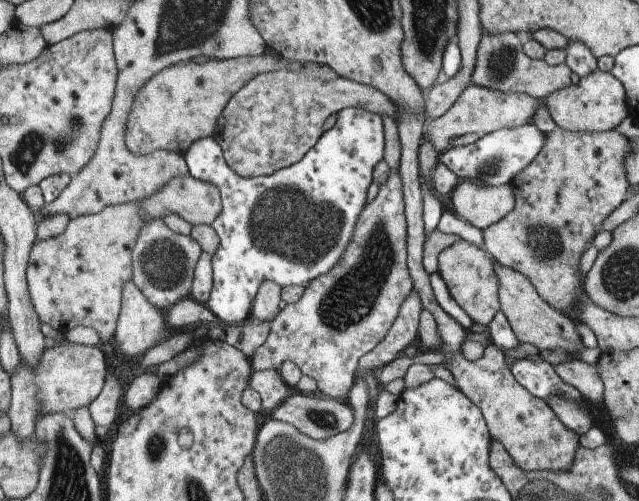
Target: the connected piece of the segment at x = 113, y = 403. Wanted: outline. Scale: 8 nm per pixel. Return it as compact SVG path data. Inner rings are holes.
M108 369L107 377L102 389L96 400L89 404L92 420L95 426L112 426L118 418L118 408L124 391L113 374L112 369Z

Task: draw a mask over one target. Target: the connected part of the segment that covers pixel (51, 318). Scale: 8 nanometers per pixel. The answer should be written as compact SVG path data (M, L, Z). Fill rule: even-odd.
M188 175L171 178L162 189L158 189L149 197L108 205L96 214L70 219L67 229L61 235L45 241L36 240L29 254L27 285L38 318L62 333L78 325L92 327L101 336L100 347L105 348L103 346L109 345L107 341L115 334L117 327L123 284L132 281L131 252L145 219L163 219L166 215L177 214L192 226L211 225L222 209L223 202L216 185Z

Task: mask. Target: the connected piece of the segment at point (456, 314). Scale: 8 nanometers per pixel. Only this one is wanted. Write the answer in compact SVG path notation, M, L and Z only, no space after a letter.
M434 271L429 276L429 279L438 304L444 309L444 312L446 312L448 316L451 316L466 332L481 333L481 331L489 329L488 325L484 326L484 324L475 323L470 316L458 306L458 303L452 298L444 279L438 271Z

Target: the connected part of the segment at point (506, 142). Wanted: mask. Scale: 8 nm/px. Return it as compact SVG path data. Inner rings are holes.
M534 123L522 126L498 129L480 137L476 142L462 146L450 147L440 154L439 162L455 171L460 180L482 182L484 185L499 187L511 182L528 166L542 150L545 134Z

